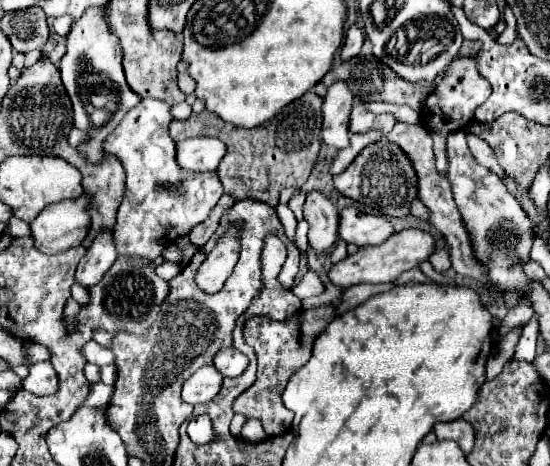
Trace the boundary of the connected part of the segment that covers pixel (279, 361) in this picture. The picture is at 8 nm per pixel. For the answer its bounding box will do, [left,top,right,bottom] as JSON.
[232,305,336,437]

